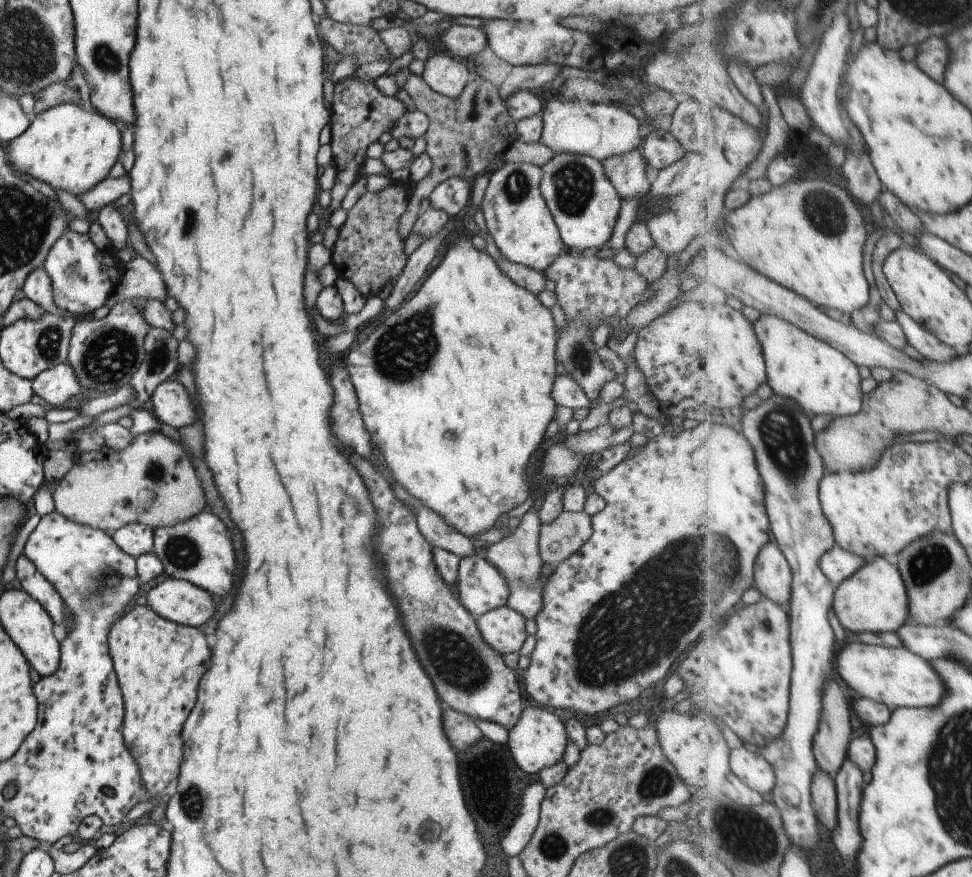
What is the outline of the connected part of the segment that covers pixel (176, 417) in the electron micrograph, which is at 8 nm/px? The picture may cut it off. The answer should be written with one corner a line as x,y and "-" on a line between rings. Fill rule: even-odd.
166,380
155,387
148,408
161,424
183,428
193,422
193,406
181,382

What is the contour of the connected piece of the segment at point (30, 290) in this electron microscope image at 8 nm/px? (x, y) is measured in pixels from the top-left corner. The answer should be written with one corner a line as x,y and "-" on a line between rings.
35,268
23,280
21,290
25,297
34,302
44,312
60,314
62,312
53,304
51,280
43,268

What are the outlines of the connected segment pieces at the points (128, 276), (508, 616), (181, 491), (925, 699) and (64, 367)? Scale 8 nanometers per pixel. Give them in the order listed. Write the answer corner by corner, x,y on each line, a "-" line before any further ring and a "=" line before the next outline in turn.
138,255
124,264
116,287
105,301
110,308
115,303
139,298
151,298
161,304
169,304
170,301
160,272
=
503,605
476,618
483,640
500,655
519,652
525,640
524,618
519,612
=
147,432
147,434
133,436
131,444
127,444
119,452
101,445
93,452
82,452
81,454
73,452
73,458
77,464
73,464
67,470
67,474
56,482
52,502
55,511
77,525
91,526
111,536
115,530
129,523
147,525
152,529
175,526
183,520
191,520
191,516
201,514
204,508
204,494
187,455
175,440
159,432
=
847,642
836,654
835,670
851,695
861,694
893,708
935,706
949,694
949,688
935,666
905,647
=
66,360
39,372
30,383
31,392
52,408
65,407
68,398
82,389

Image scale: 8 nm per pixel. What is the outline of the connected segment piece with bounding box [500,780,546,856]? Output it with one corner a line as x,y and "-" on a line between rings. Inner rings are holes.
541,780
525,786
519,800
519,814
513,818
505,836
500,840
501,848
507,856
518,856
521,848
529,842
538,822
539,809
546,794

